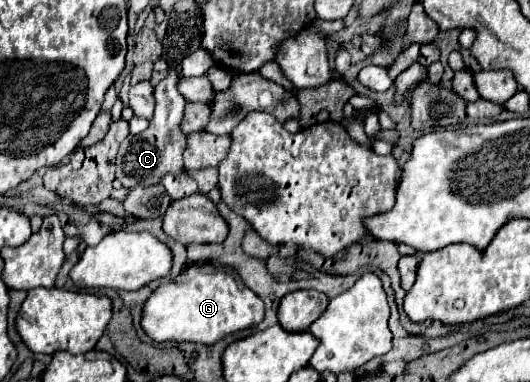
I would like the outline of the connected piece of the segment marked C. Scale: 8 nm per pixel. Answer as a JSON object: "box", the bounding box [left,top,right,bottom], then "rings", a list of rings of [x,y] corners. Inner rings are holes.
{"box":[116,70,186,188],"rings":[[[170,70],[170,76],[164,78],[156,88],[154,88],[154,98],[156,98],[156,112],[150,120],[150,126],[136,134],[128,136],[118,150],[116,158],[116,178],[122,182],[126,188],[134,186],[152,186],[158,184],[166,174],[184,174],[182,166],[182,152],[186,148],[186,136],[182,134],[182,114],[186,100],[180,96],[178,88],[178,70]]]}

